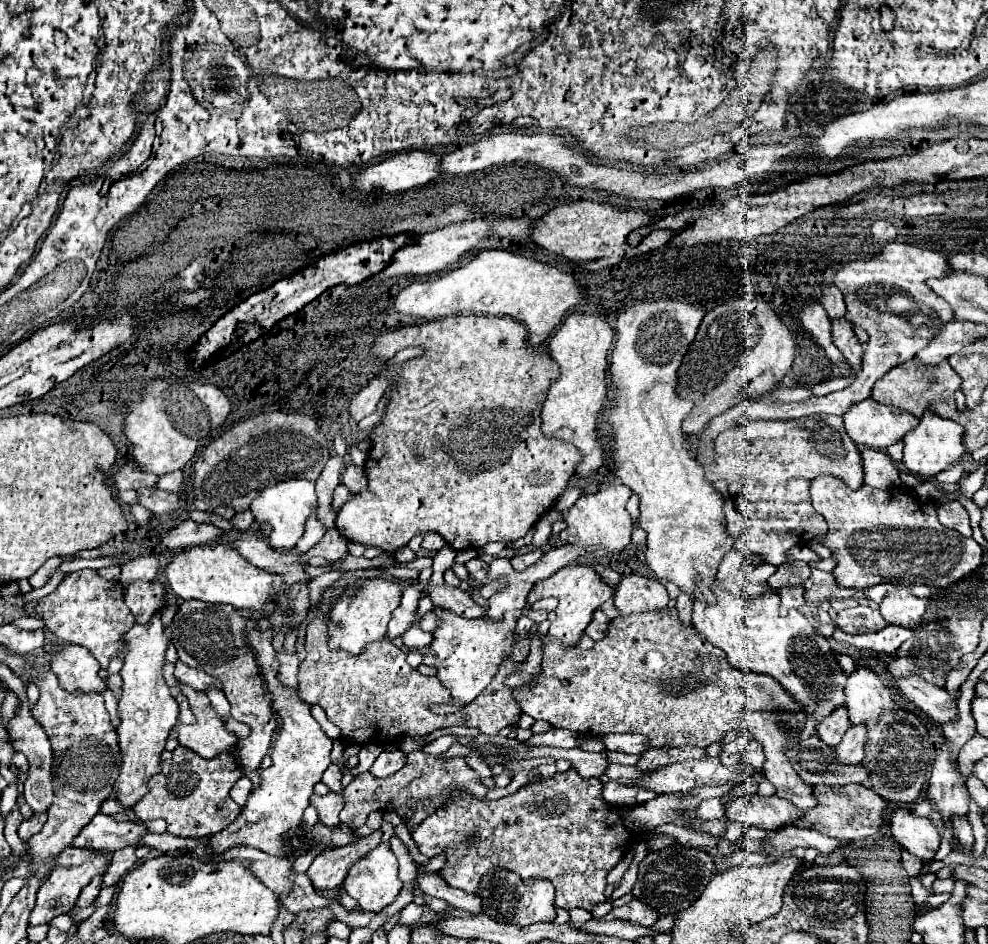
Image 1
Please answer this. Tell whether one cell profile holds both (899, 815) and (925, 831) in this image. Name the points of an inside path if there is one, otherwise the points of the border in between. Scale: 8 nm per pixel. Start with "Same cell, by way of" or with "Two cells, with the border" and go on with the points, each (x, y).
Same cell, by way of (910, 825)

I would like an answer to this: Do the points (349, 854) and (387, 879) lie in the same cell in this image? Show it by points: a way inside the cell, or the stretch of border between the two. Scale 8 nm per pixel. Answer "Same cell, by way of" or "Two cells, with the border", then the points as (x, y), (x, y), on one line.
Two cells, with the border (343, 883), (344, 879), (347, 879), (348, 871), (351, 871), (351, 868), (361, 858), (364, 858), (364, 855), (372, 852), (381, 842)

